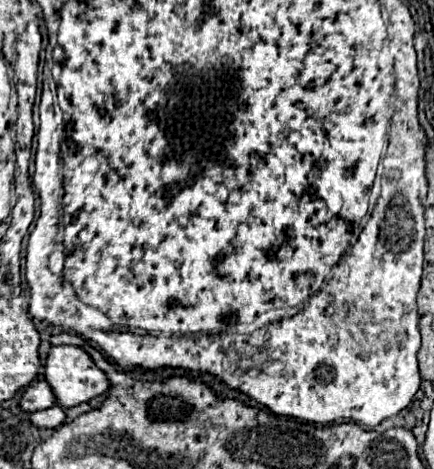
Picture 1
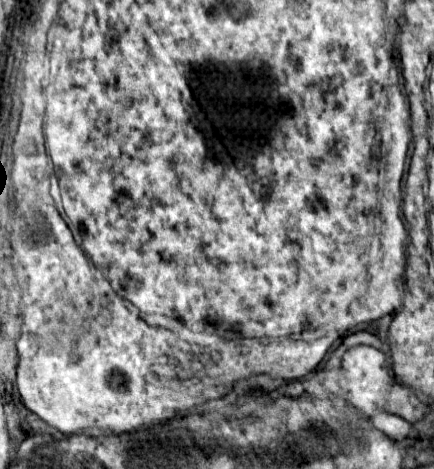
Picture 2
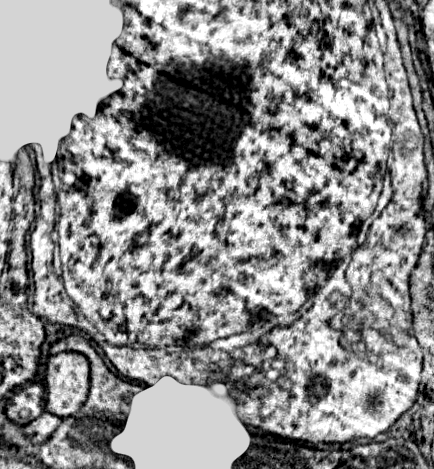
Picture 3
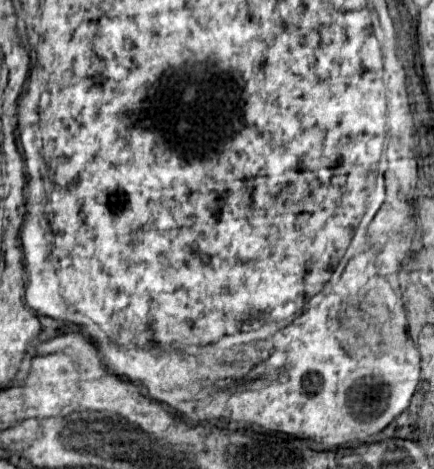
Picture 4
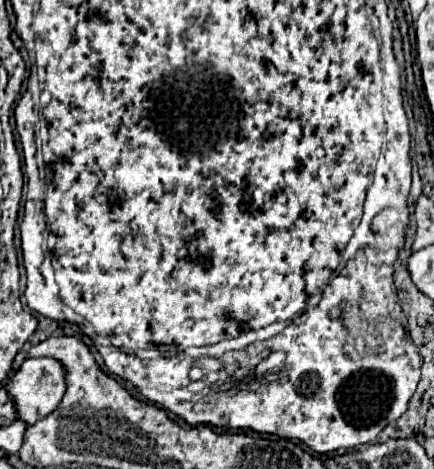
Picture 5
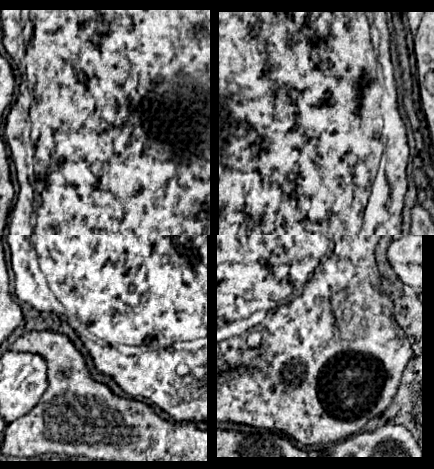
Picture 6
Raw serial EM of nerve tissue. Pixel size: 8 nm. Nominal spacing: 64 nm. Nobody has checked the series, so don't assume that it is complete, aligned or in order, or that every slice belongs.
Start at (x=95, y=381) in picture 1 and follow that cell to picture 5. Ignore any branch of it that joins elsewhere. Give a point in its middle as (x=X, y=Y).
(x=38, y=389)

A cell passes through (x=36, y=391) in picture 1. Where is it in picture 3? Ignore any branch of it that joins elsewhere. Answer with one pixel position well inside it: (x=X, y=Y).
(x=29, y=404)

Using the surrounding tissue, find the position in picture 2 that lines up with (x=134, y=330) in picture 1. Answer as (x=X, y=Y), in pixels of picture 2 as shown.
(x=299, y=328)

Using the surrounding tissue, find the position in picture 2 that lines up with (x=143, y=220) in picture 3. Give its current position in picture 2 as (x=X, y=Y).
(x=294, y=217)

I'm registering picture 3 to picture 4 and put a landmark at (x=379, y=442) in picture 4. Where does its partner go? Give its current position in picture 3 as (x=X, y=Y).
(x=383, y=444)

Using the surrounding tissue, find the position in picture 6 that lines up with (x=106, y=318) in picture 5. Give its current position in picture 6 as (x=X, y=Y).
(x=95, y=310)

